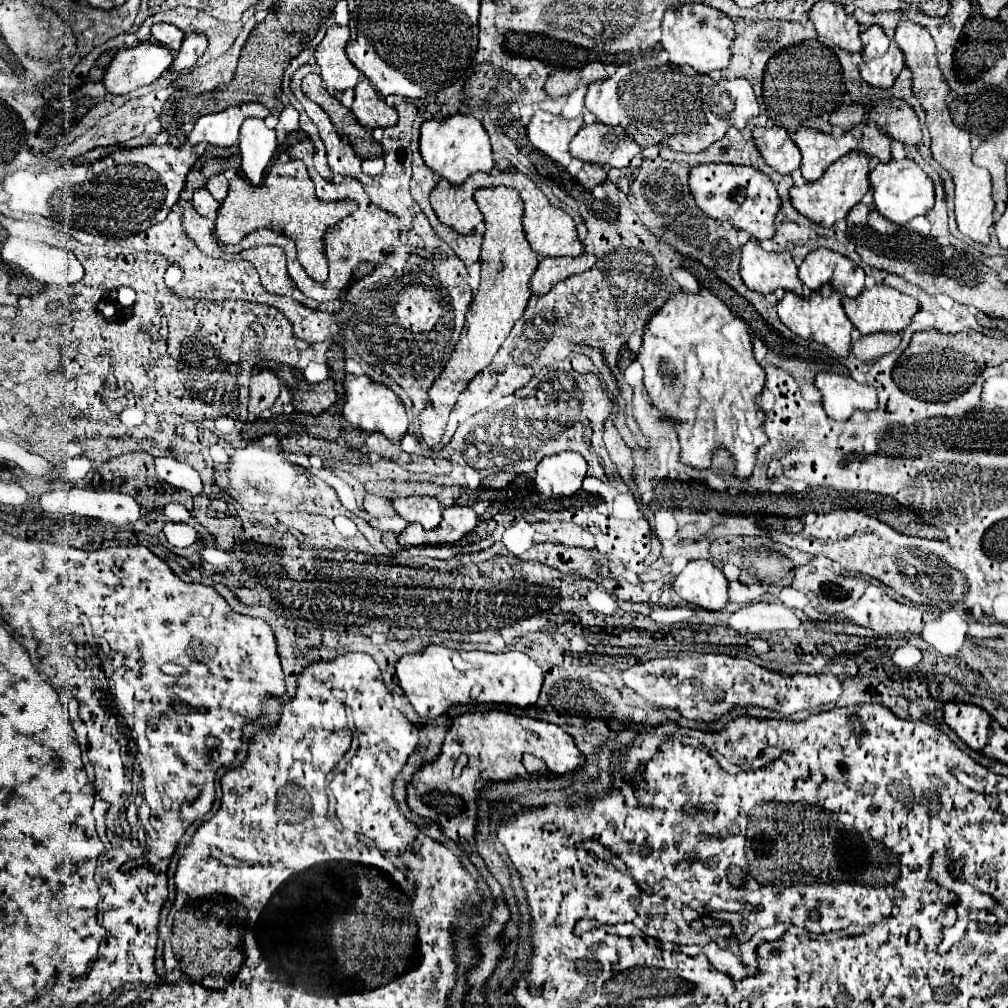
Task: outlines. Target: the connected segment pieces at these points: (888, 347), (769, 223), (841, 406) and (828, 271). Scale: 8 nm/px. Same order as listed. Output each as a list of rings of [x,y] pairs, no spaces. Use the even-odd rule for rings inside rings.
[[[882,332],[882,334],[868,334],[862,336],[858,342],[852,344],[852,352],[858,360],[874,360],[882,354],[892,352],[900,344],[900,334],[896,332]]]
[[[702,164],[690,172],[690,192],[696,204],[714,220],[732,222],[734,228],[746,230],[756,240],[766,240],[776,234],[776,214],[780,212],[780,196],[772,180],[756,168],[734,164]]]
[[[818,372],[816,386],[822,392],[822,404],[832,420],[848,420],[854,410],[874,410],[876,408],[876,388],[870,384],[860,384],[846,374]]]
[[[818,248],[804,258],[800,266],[800,280],[810,290],[830,284],[838,294],[852,298],[864,290],[862,266],[828,248]]]

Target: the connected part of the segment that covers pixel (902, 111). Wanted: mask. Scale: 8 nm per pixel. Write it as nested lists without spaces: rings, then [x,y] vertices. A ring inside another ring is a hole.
[[[898,100],[898,108],[888,108],[888,136],[904,144],[918,144],[922,138],[922,128],[912,106]]]

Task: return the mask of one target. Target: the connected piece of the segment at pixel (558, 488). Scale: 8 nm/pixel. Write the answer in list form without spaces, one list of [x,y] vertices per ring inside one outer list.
[[[560,452],[542,458],[536,468],[536,486],[544,496],[564,498],[580,490],[588,462],[580,452]]]

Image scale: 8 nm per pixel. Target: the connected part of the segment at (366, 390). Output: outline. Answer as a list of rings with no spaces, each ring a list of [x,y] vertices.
[[[348,374],[344,380],[344,390],[346,390],[346,402],[342,408],[342,416],[346,418],[348,424],[362,428],[366,432],[382,432],[388,440],[392,442],[400,442],[402,436],[408,430],[408,416],[406,416],[406,408],[402,404],[402,400],[386,386],[380,382],[374,382],[370,376],[352,376]]]

